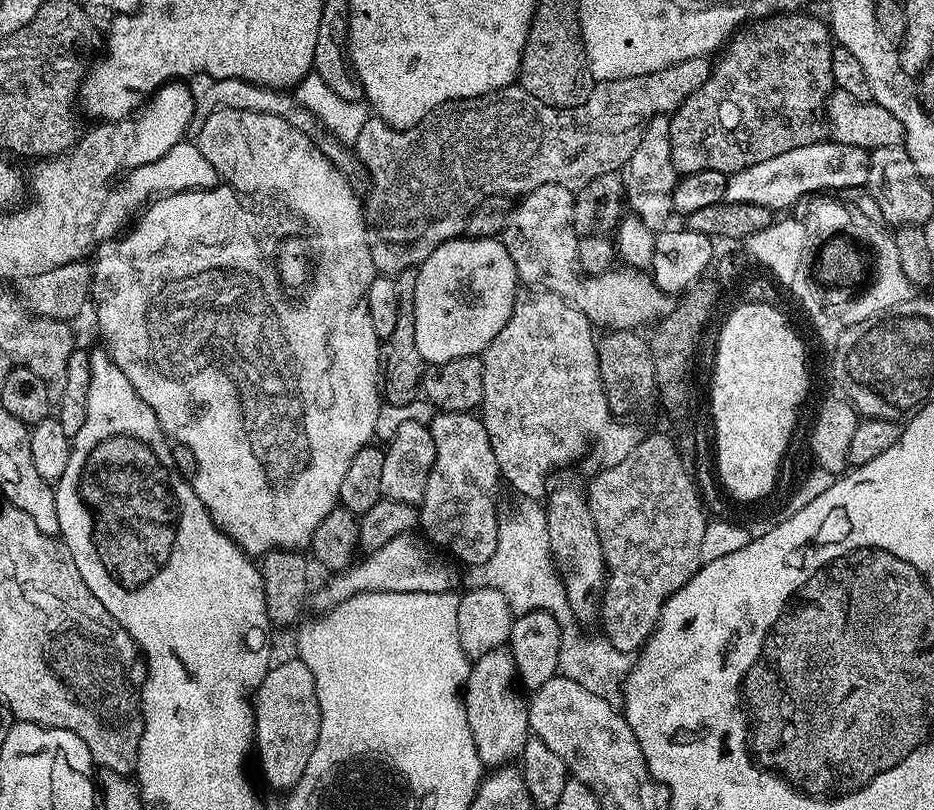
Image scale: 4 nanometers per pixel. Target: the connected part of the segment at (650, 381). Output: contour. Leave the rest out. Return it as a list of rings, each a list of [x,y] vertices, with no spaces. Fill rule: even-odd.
[[[613,329],[597,341],[599,354],[599,374],[602,378],[607,404],[613,416],[626,418],[638,411],[656,394],[656,375],[654,374],[653,355],[647,339],[633,329]]]

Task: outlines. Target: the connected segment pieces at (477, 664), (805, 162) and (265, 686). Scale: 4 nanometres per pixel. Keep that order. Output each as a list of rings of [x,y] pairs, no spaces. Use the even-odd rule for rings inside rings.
[[[507,647],[495,648],[475,657],[464,681],[464,709],[474,734],[474,746],[478,750],[481,765],[495,770],[511,765],[530,743],[528,704],[512,689],[517,683],[516,663]]]
[[[821,142],[786,150],[770,162],[758,162],[758,166],[744,168],[728,176],[724,200],[730,204],[753,204],[773,210],[788,208],[811,192],[823,188],[863,189],[868,183],[868,162],[870,156],[865,149],[846,146],[835,142]]]
[[[299,658],[273,663],[266,678],[256,688],[255,755],[260,755],[260,772],[272,788],[291,790],[302,778],[310,754],[314,754],[320,729],[320,703],[316,697],[314,674]]]

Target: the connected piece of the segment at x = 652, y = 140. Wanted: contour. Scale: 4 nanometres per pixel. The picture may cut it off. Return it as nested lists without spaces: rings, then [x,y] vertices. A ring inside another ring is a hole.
[[[656,116],[644,125],[638,146],[626,165],[626,204],[631,215],[650,229],[663,229],[674,216],[672,191],[676,189],[677,179],[678,173],[670,158],[670,119]]]

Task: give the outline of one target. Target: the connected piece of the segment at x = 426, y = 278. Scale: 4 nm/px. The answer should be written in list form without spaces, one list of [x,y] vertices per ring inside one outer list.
[[[457,238],[438,246],[438,250],[420,265],[414,286],[414,342],[418,342],[418,354],[422,354],[425,365],[480,356],[485,352],[514,310],[518,299],[516,288],[516,267],[503,239]]]

